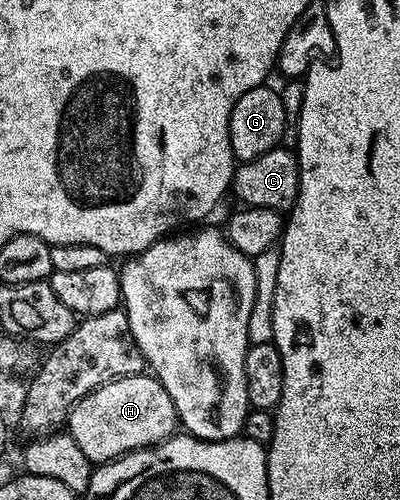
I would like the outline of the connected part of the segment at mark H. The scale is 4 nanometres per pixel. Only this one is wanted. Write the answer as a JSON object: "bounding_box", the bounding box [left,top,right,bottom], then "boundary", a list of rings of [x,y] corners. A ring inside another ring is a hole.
{"bounding_box":[68,373,179,464],"boundary":[[[149,373],[130,374],[127,378],[113,378],[100,388],[88,392],[70,410],[68,419],[68,433],[80,444],[80,452],[88,456],[91,464],[105,464],[128,454],[132,450],[153,448],[166,441],[175,433],[174,426],[179,425],[178,413],[174,407],[172,396],[163,388],[158,379]]]}

